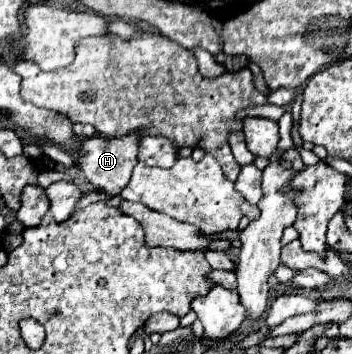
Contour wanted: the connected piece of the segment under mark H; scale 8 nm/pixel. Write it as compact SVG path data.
M133 131L127 137L119 139L107 139L107 137L89 137L79 143L79 147L73 151L73 155L81 155L77 159L77 165L83 169L85 177L101 191L109 195L119 195L121 189L129 183L131 171L137 165L137 147L139 147L139 131Z

